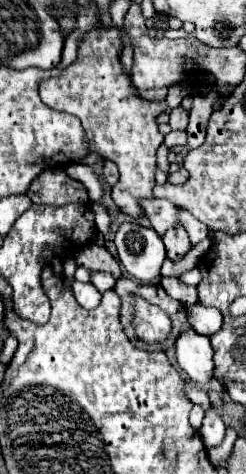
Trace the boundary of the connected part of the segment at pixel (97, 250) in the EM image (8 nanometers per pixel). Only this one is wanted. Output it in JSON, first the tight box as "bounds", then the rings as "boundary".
{"bounds":[76,245,120,279],"boundary":[[[88,245],[84,247],[78,257],[76,257],[78,265],[92,265],[92,271],[110,271],[116,279],[120,277],[120,265],[118,261],[106,251],[106,247],[100,245]]]}

